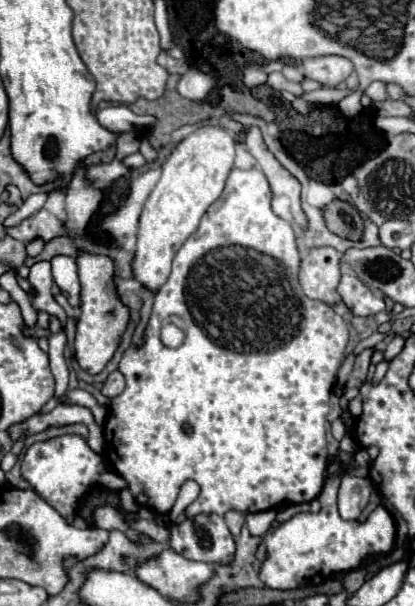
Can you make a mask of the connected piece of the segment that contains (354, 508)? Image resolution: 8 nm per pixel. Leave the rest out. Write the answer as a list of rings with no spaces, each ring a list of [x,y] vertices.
[[[346,474],[340,482],[338,492],[338,510],[344,520],[356,520],[364,506],[368,504],[372,492],[372,482],[368,478]]]

